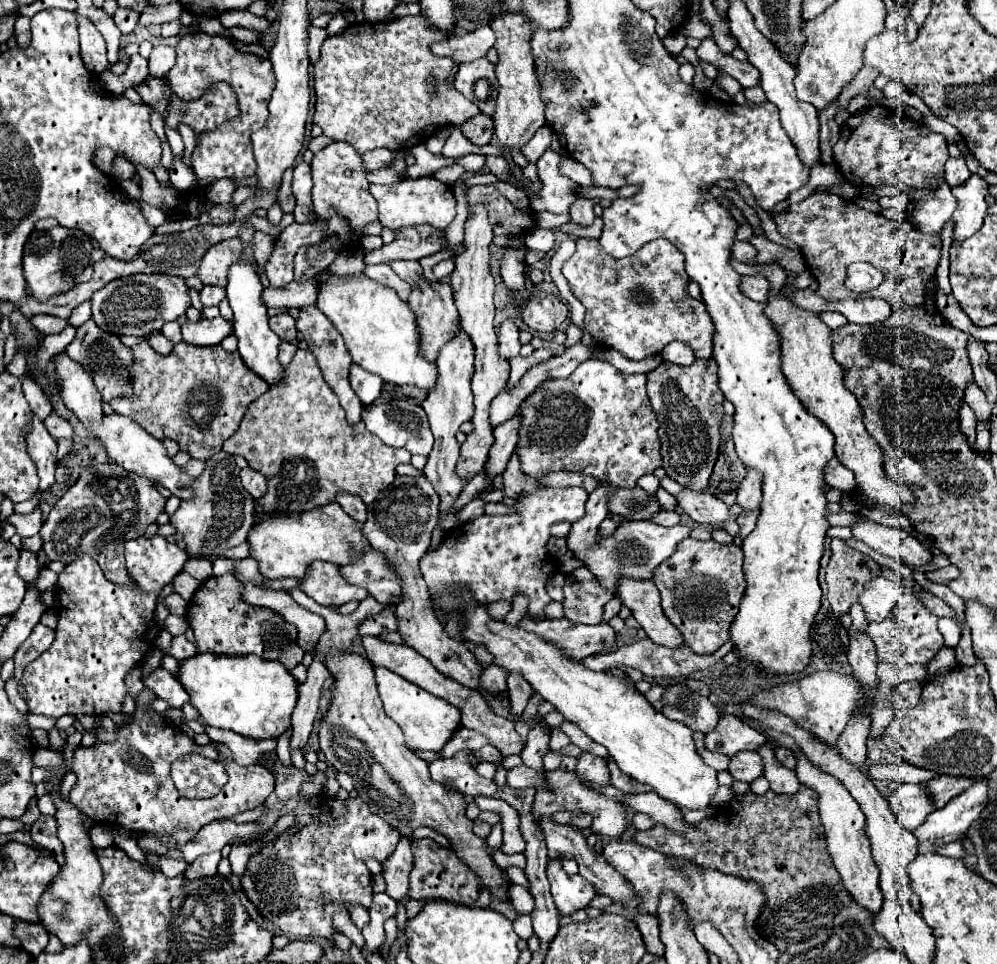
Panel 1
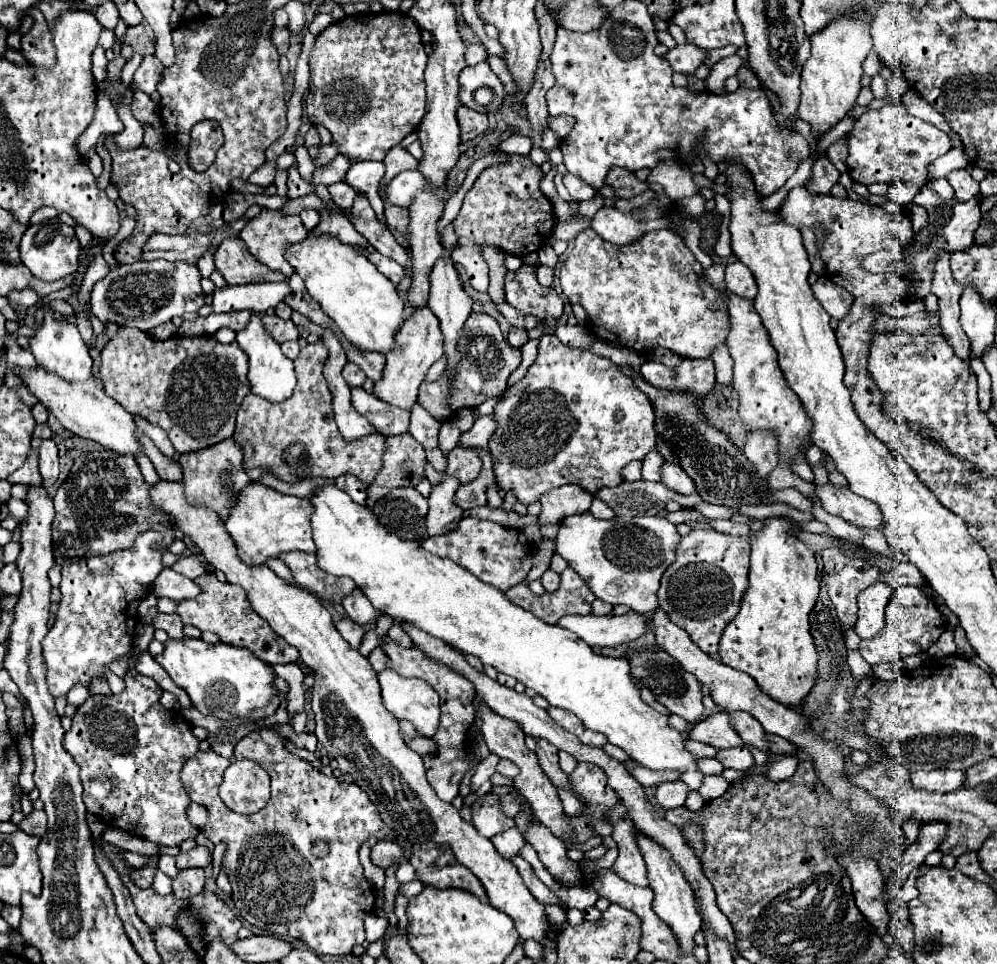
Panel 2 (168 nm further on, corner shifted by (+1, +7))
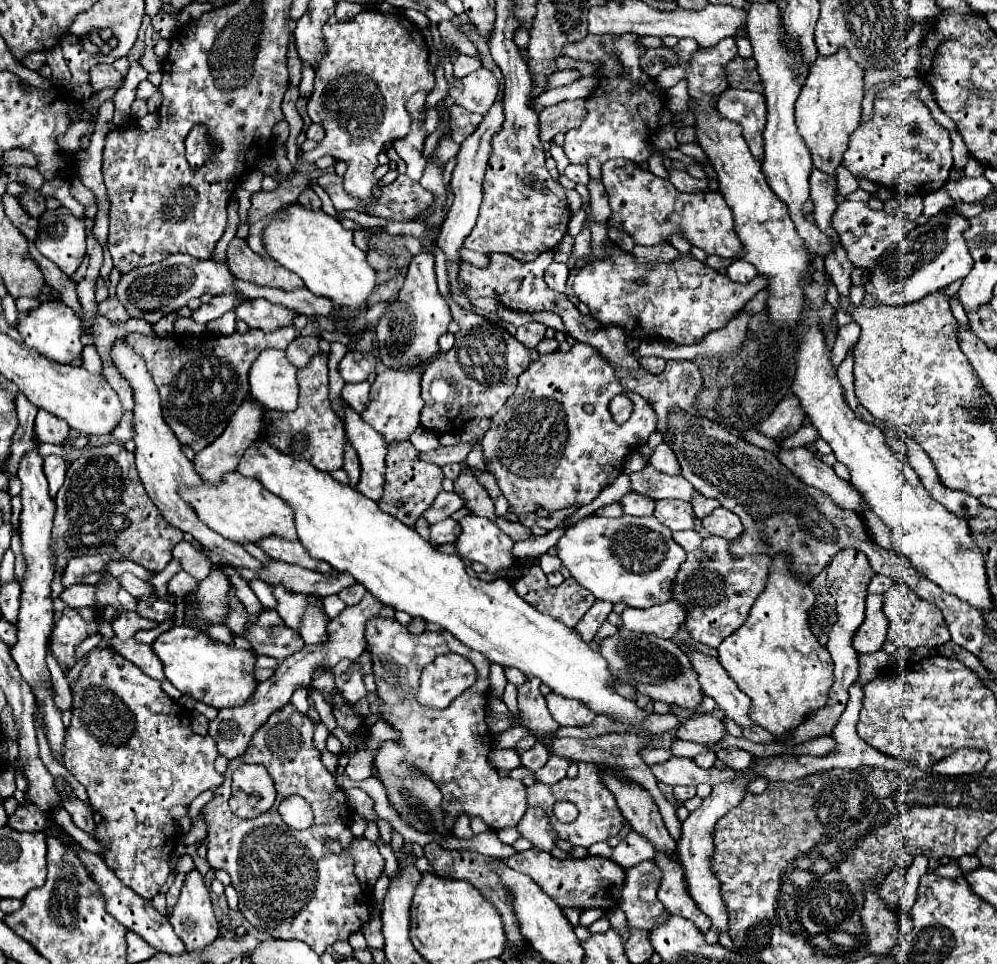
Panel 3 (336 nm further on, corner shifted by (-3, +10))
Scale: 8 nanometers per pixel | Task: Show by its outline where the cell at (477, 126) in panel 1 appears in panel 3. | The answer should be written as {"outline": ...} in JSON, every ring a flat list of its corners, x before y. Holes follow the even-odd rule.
{"outline":[[453,104,449,108,449,130,451,130,451,138,457,144,461,144,467,136,471,136,475,132,475,128,479,126,481,120,483,120,483,116,471,114,465,108,459,108,457,104]]}

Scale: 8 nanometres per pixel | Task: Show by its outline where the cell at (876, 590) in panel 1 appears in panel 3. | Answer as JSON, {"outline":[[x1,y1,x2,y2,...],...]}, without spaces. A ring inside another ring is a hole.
{"outline":[[869,594,865,620,855,632,853,648,857,654,873,654,881,650,885,638,887,638,887,618,883,614,883,598]]}

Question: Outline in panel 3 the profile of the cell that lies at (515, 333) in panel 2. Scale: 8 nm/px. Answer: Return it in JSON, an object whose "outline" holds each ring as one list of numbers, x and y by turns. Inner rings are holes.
{"outline":[[529,322,521,328,517,328,517,340,527,346,527,348,537,348,537,344,545,338,545,330,547,326,545,324,539,324,539,322]]}

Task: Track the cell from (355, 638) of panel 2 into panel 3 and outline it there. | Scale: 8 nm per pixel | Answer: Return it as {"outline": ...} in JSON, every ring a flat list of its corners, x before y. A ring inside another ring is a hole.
{"outline":[[365,592,363,600,359,604,347,606,337,618,333,618,329,622,329,626,327,626,327,630,329,630,329,642,305,646,299,652,291,654,289,658,285,658,279,664,279,668,275,670,275,674,269,680,257,684,257,690,247,700,247,704,221,710,219,716,215,720,211,720,211,724,209,724,209,734,211,736,219,736,219,734,227,732,227,742,217,742,219,754,225,756,225,758,229,758,229,760,241,756,245,752,245,748,249,746,251,736,255,734,255,730,259,730,275,710,283,708,289,702,289,698,297,690,297,686,311,686,313,674,321,668,321,664,325,668,333,668,341,658,357,660,365,652,365,648,367,648,367,640,365,640,365,624,367,624,367,620,371,616,387,616,385,610,389,610,389,616,395,616,395,608,383,606,379,600,375,600,375,596,371,596,371,592]]}

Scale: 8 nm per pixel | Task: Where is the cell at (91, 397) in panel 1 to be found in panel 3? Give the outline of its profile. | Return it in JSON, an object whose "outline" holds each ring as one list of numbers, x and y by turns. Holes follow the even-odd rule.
{"outline":[[45,300,37,308,31,308,25,314,17,316,17,332,21,334,23,342,27,346,35,348,39,354,43,354,51,360,57,360,61,364,69,364,73,358,81,356,81,352,83,352,79,324,81,324,81,320,61,300]]}

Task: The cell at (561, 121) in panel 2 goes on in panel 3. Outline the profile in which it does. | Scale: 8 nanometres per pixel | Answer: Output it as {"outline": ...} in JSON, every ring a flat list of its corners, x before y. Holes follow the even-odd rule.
{"outline":[[571,100,559,102,555,106,547,106,539,112,539,128,541,128,541,142,551,142,555,134,567,132,571,128,579,128,583,118,587,116,585,100]]}

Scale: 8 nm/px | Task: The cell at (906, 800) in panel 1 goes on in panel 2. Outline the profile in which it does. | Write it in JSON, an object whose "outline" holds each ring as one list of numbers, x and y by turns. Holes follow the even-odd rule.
{"outline":[[915,771,911,773,911,783,921,791,949,793,961,787,965,771]]}

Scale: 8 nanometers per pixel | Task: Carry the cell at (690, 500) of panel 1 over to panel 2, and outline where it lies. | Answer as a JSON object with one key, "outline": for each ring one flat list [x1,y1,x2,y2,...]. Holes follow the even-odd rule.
{"outline":[[665,463,661,467,661,481,677,491,677,493,683,493,683,495,689,495,689,493,697,493,697,487,693,483,693,479,679,467,679,465,673,465,673,463]]}

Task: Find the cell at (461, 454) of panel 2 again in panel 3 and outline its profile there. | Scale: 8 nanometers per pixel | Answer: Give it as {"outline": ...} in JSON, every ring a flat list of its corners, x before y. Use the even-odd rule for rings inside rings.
{"outline":[[465,466,461,476,455,480,455,492,463,498,465,508,471,510,475,516,485,516,491,522,497,522,493,500,489,498,487,490,477,482,477,478,471,474,471,470]]}

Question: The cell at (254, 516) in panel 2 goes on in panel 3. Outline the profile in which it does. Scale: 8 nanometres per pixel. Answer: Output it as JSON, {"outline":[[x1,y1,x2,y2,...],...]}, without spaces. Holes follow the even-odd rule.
{"outline":[[229,472,217,484,201,482,199,486,181,486,179,496,195,508,201,522,211,530,219,532,223,538,233,542,257,542,265,536,281,536,285,540,297,540,295,522,291,510,283,500,265,490,253,478,245,478,239,472]]}

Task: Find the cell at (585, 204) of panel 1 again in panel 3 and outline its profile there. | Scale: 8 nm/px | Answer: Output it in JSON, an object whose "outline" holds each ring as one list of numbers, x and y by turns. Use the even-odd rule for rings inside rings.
{"outline":[[569,164,565,168,565,176,571,178,575,184,587,184,587,180,589,180,587,164]]}

